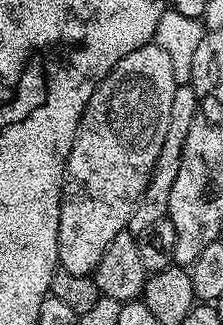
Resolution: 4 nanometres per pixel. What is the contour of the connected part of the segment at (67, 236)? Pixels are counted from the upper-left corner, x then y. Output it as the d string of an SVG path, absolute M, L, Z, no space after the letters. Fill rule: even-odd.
M151 43L132 51L128 55L124 55L124 59L120 59L120 63L116 63L114 70L96 87L92 99L88 99L88 107L84 107L84 115L76 127L76 139L72 143L72 151L66 160L66 176L62 183L62 202L60 203L58 264L61 268L67 269L72 275L91 276L95 267L100 263L104 251L108 251L108 243L112 243L112 239L116 239L116 235L127 232L126 224L128 219L132 219L132 211L136 211L136 203L140 199L140 195L144 195L144 191L148 187L150 176L156 167L156 159L160 159L160 147L164 147L164 135L168 135L168 123L172 119L172 95L176 95L178 87L178 83L173 79L172 61L169 59L167 52L155 43Z

